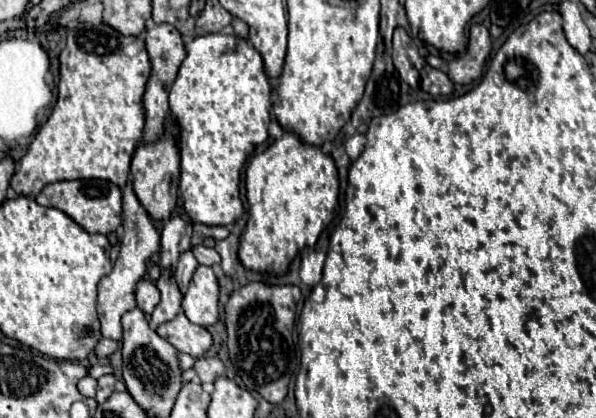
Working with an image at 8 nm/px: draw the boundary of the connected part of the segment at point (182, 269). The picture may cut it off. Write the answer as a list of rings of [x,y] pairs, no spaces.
[[[185,251],[181,257],[179,257],[179,263],[177,263],[177,271],[175,271],[175,279],[177,279],[177,285],[181,289],[181,293],[187,291],[187,285],[195,273],[195,267],[197,267],[197,259],[193,255],[193,251]]]

